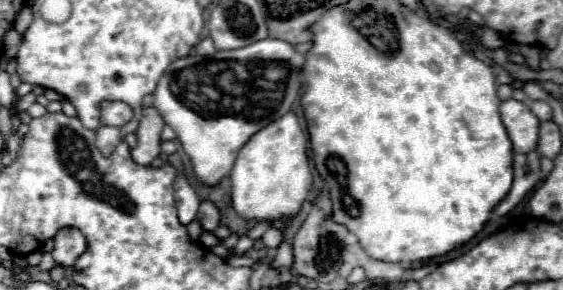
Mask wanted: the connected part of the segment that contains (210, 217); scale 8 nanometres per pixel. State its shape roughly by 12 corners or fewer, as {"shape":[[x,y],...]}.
{"shape":[[201,203],[197,219],[203,231],[213,233],[219,225],[219,209]]}

